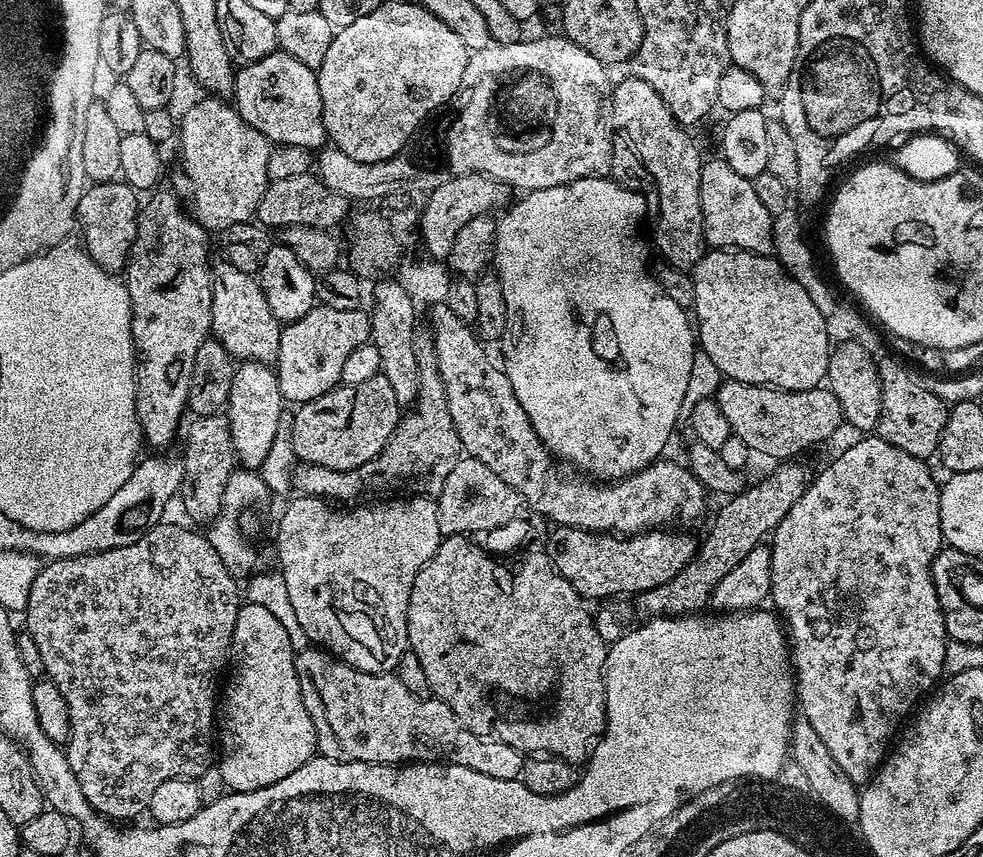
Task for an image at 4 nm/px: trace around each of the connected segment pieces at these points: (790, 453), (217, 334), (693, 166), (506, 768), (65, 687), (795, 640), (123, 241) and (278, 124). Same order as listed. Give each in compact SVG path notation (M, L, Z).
M729 379L723 383L714 393L714 399L722 414L726 414L726 422L730 422L731 435L746 442L753 453L773 456L773 461L791 461L799 457L796 456L799 452L830 439L842 428L842 406L838 406L838 398L834 398L827 386L810 390L786 390Z
M226 259L219 263L212 274L211 335L231 354L233 361L275 365L282 324L270 310L259 279L251 272L238 270L238 266L230 266Z
M629 75L627 79L611 89L612 124L619 143L632 148L648 175L644 180L649 188L646 212L657 225L652 240L666 263L676 268L695 269L706 251L700 201L702 155L688 137L689 129L670 114L666 102L637 76Z
M316 646L296 652L296 673L298 686L302 690L302 702L306 702L306 710L314 722L319 755L329 760L357 760L367 764L393 766L409 762L443 762L466 766L466 770L478 770L478 774L486 774L486 778L520 779L525 753L501 740L474 734L454 715L450 706L435 698L423 700L410 694L410 690L402 686L395 674L363 672Z
M161 522L152 525L147 532L134 542L130 542L130 546L118 546L114 550L106 550L105 552L91 552L85 556L78 558L62 558L61 560L49 560L37 571L34 582L30 586L30 594L28 595L28 607L26 609L26 617L28 616L28 626L26 632L32 636L34 643L38 646L36 656L38 660L44 663L47 679L53 680L58 686L58 690L62 690L62 698L66 698L66 706L70 706L70 738L66 745L68 753L68 761L70 762L70 770L74 770L74 778L78 778L78 786L82 786L82 794L86 798L86 802L90 802L90 806L95 812L99 812L101 816L108 817L113 822L132 822L139 812L143 813L150 802L150 794L154 794L154 790L158 790L158 786L162 786L162 782L170 782L170 778L182 778L187 776L195 778L200 776L207 770L213 767L214 764L214 728L212 732L212 720L218 716L218 685L222 680L222 673L225 671L226 665L230 660L232 651L232 635L234 634L234 622L238 622L238 610L242 603L242 588L238 580L233 577L229 570L223 566L222 561L218 558L214 548L208 541L207 535L196 532L191 532L188 528L183 528L180 524L167 524Z
M868 434L857 444L852 444L841 456L836 456L824 469L815 473L808 488L790 506L790 512L778 522L776 531L771 533L770 547L772 550L772 591L771 603L775 611L782 617L790 645L790 663L796 682L798 708L803 719L814 726L818 738L826 742L826 750L834 754L834 762L846 770L846 774L857 785L863 785L872 779L874 773L883 765L893 743L892 735L896 727L904 720L904 715L921 703L920 695L935 682L939 676L945 675L944 659L948 649L948 631L944 625L944 615L938 602L938 594L932 581L932 563L934 558L945 547L946 541L942 534L940 521L940 489L932 472L925 461L919 456L906 454L906 450L898 450L898 446L890 446L879 434Z
M115 180L93 183L79 198L76 222L79 229L84 228L82 247L94 263L113 274L127 265L128 251L137 236L140 200L136 196L135 189L122 180Z
M279 50L272 52L268 57L252 64L245 64L234 76L234 107L246 123L254 126L254 130L261 132L269 142L279 146L302 146L309 150L320 150L325 147L326 133L322 118L322 94L318 90L316 72L310 66L302 66L298 58L290 58L290 54Z

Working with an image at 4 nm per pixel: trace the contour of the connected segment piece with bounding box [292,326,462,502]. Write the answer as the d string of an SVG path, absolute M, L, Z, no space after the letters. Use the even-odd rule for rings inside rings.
M417 327L414 358L418 358L416 403L401 415L383 450L354 470L330 470L326 466L297 463L292 472L292 484L299 495L318 496L329 502L356 502L367 492L384 491L388 494L439 497L442 486L446 486L446 474L450 474L462 458L462 449L458 430L454 430L454 418L450 418L450 406L446 406L446 390L442 386L442 376L438 374L436 338L431 327Z

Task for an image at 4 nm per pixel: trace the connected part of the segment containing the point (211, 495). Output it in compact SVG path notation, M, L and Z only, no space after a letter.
M215 412L209 416L198 416L191 421L188 437L184 440L184 482L182 497L184 508L196 520L212 522L220 516L225 507L228 479L238 461L230 438L230 426L227 415Z

